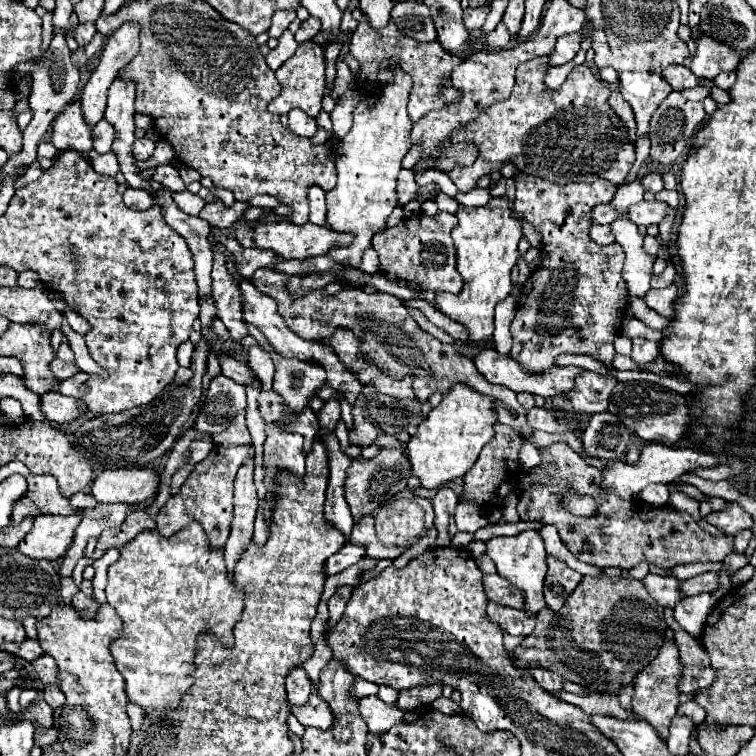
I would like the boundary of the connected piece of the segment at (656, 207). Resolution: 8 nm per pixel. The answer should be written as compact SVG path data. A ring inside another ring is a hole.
M642 202L642 204L636 204L630 208L630 220L634 224L644 224L644 226L650 226L650 224L660 224L664 220L664 216L668 214L668 204L666 202Z

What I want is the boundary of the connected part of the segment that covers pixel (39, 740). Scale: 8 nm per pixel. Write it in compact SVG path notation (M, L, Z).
M50 728L50 730L36 730L36 734L34 734L34 743L40 748L44 748L48 744L54 744L56 740L58 740L58 732L54 728Z

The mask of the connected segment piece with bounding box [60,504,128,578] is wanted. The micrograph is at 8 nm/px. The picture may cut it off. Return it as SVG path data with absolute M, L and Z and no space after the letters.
M96 504L96 508L82 512L82 522L76 528L72 546L68 548L60 564L60 578L72 576L72 570L82 558L88 540L98 538L106 528L118 528L126 518L126 510L128 510L126 504L110 504L110 506Z

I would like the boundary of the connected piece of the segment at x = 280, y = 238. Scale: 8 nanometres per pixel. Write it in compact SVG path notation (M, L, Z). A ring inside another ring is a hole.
M292 222L258 224L252 228L254 248L270 248L282 258L308 258L326 254L334 244L350 244L350 234L336 234L328 226L306 222L302 226Z

